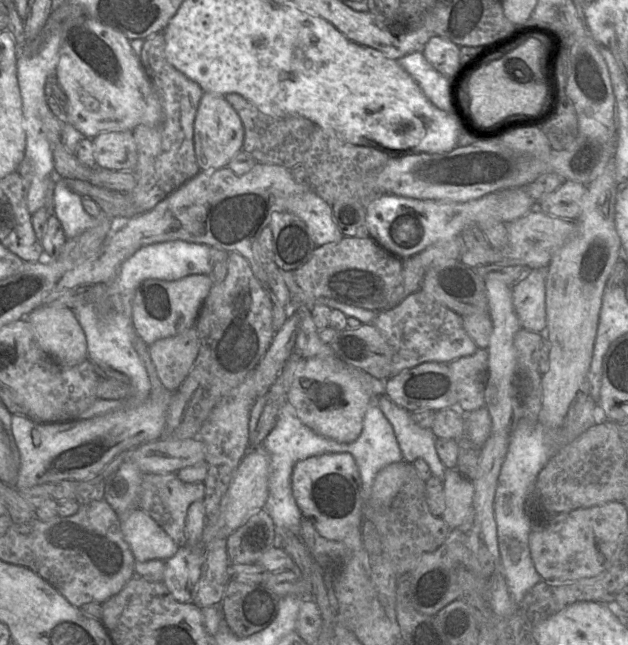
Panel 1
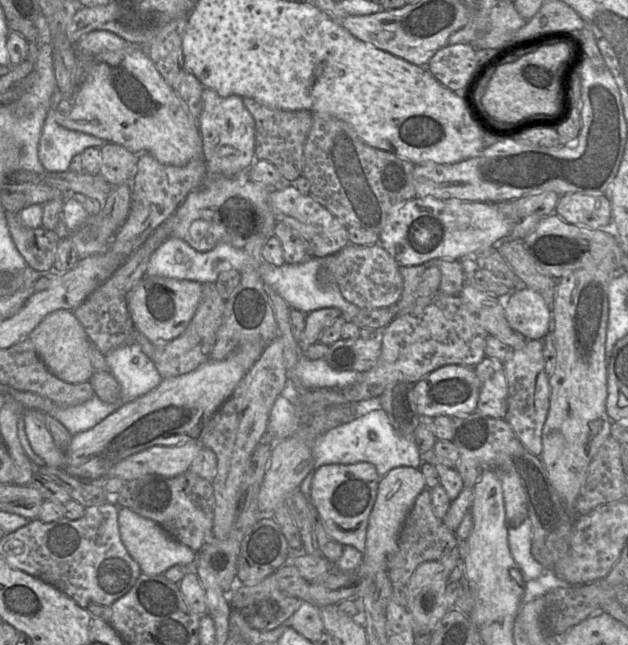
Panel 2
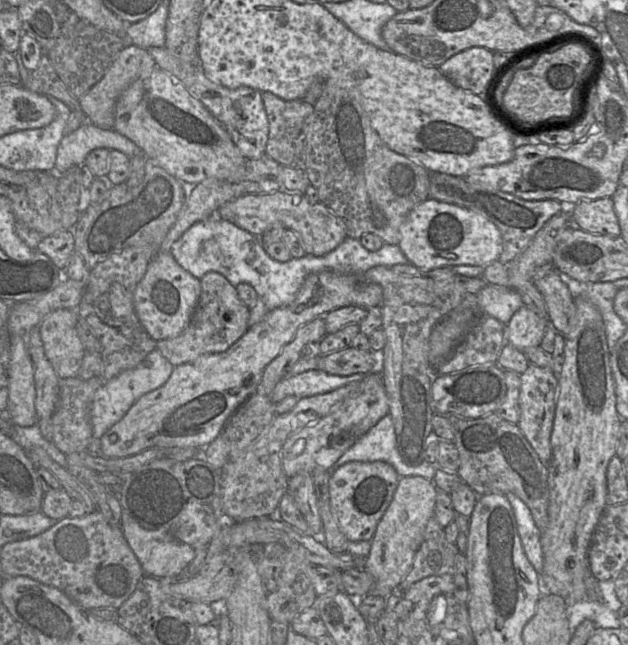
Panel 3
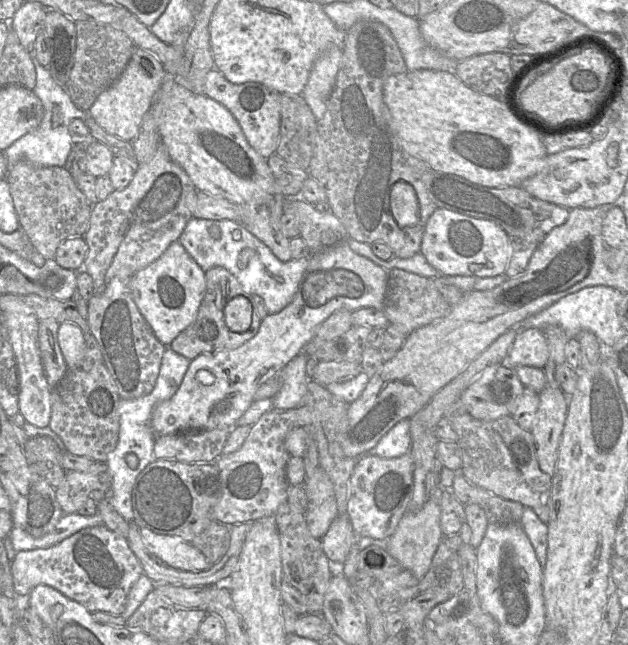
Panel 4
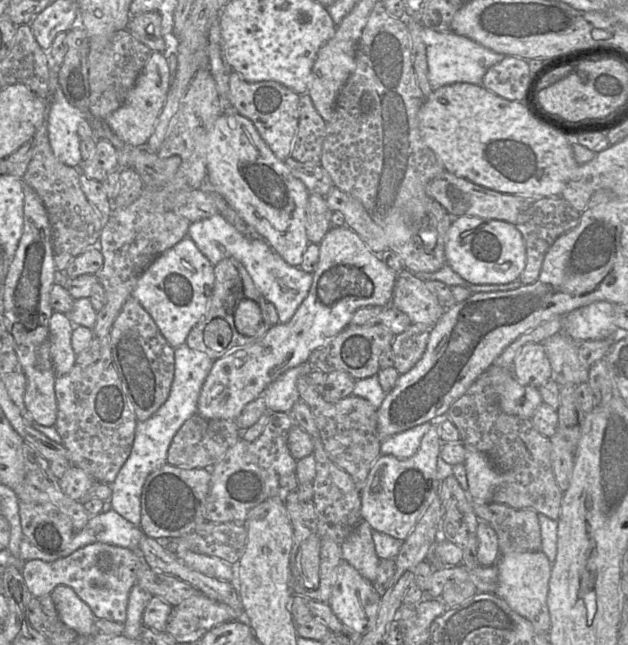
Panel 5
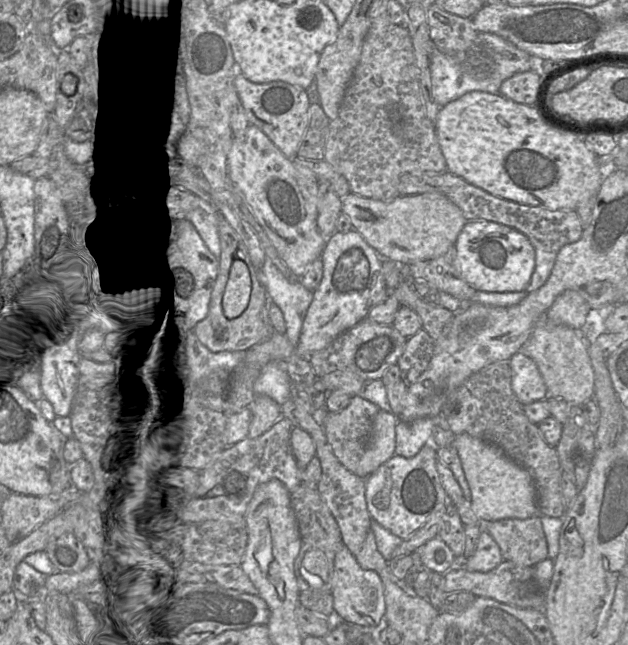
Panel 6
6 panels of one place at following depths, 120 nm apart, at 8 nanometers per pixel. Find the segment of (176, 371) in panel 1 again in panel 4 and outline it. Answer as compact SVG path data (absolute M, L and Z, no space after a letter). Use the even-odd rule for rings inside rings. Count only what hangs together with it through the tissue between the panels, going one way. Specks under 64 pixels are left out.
M220 266L212 267L205 271L205 281L205 294L195 320L185 330L180 332L168 346L189 360L194 359L200 354L230 350L242 345L257 334L263 319L253 311L251 325L246 331L241 333L230 331L224 321L225 305L236 296L243 296L250 300L250 295L253 294L245 292L238 279L227 269Z

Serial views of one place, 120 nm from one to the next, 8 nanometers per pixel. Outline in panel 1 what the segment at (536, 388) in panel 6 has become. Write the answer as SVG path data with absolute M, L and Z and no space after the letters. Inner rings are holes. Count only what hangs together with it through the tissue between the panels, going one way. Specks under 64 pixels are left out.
M533 268L528 275L512 286L512 303L521 328L545 334L547 327L546 314L546 281L545 270Z

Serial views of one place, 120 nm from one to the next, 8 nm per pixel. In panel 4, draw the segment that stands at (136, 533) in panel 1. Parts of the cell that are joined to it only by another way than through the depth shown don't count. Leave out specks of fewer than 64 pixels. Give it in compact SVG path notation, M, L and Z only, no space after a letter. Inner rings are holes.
M139 528L139 533L148 551L172 568L203 571L212 566L201 551L180 537L156 534L146 528Z

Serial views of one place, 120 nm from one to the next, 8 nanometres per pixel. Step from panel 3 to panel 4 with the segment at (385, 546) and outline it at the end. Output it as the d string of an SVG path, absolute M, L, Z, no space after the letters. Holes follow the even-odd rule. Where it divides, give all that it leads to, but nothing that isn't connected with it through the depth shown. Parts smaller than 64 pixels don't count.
M429 498L418 511L405 514L387 539L386 551L419 579L428 572L437 547L444 538L440 516L439 499Z

